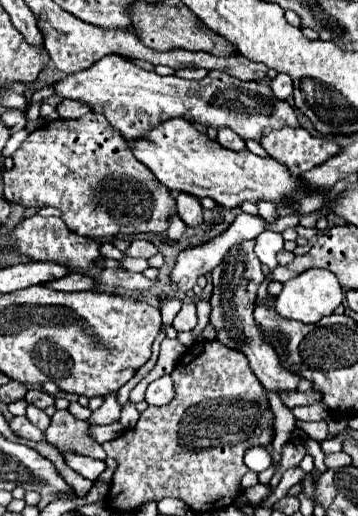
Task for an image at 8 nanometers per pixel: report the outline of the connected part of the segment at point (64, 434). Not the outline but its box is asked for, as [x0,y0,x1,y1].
[44,410,106,460]

